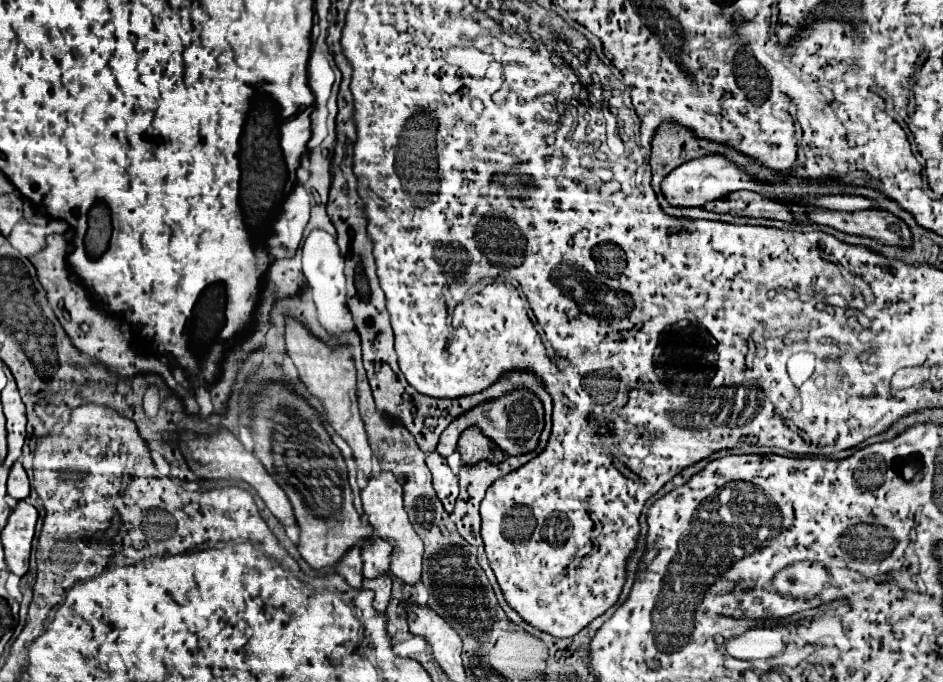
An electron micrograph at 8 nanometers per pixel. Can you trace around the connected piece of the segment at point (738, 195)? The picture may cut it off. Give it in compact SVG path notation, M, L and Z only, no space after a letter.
M748 190L730 192L726 198L704 204L704 208L712 212L730 212L738 216L756 216L756 218L762 216L762 218L774 218L774 220L784 220L784 222L794 220L792 210L784 202L770 200L766 196L760 196Z

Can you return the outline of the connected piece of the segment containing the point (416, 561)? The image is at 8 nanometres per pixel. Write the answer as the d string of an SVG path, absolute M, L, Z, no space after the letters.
M388 470L380 472L378 476L372 476L366 480L366 486L362 488L362 506L364 512L368 514L370 526L376 530L376 534L392 544L392 556L390 556L390 572L398 576L400 580L408 584L416 584L420 580L422 572L422 540L410 526L408 514L402 506L402 484L396 480L396 476Z

